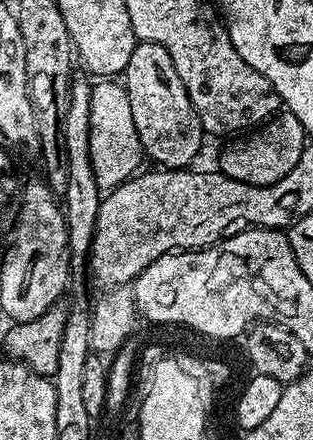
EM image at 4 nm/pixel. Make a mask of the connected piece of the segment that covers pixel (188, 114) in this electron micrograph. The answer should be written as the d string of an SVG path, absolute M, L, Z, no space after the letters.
M138 42L124 71L124 87L132 108L132 119L145 157L167 170L181 170L202 150L204 131L198 109L184 88L184 80L168 56L168 48L151 42Z

